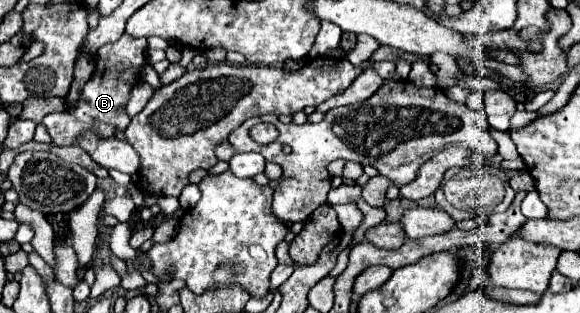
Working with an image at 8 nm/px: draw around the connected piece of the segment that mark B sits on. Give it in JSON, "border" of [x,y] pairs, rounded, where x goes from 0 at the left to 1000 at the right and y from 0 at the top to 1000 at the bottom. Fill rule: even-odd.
{"border":[[[219,105],[205,118],[198,137],[184,137],[171,157],[174,169],[164,188],[164,227],[157,252],[143,278],[143,310],[133,323],[133,361],[88,361],[74,380],[84,431],[95,463],[133,463],[133,444],[147,419],[167,419],[178,444],[195,444],[202,419],[216,419],[222,399],[219,323],[226,310],[226,284],[240,259],[240,233],[253,201],[253,125],[233,125]]]}

